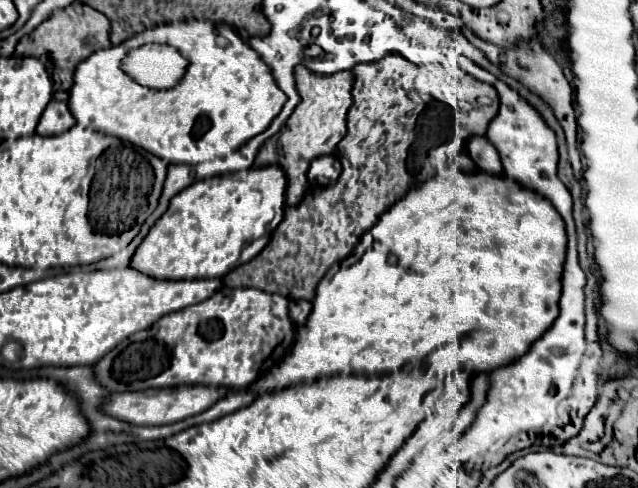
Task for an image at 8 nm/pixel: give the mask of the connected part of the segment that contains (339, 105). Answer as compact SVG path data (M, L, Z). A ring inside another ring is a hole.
M299 64L295 68L295 78L297 78L297 90L301 94L301 102L295 108L295 112L289 116L285 130L281 130L277 136L269 138L255 158L255 166L281 164L285 168L287 178L289 178L287 200L291 206L297 206L303 200L303 194L307 190L307 176L305 174L307 174L311 160L319 158L319 156L335 154L337 144L347 134L345 118L347 118L347 110L353 104L353 98L351 98L353 72L351 70L323 76L323 74L315 74L315 72L307 70L303 64ZM279 146L283 150L283 156L277 150Z

